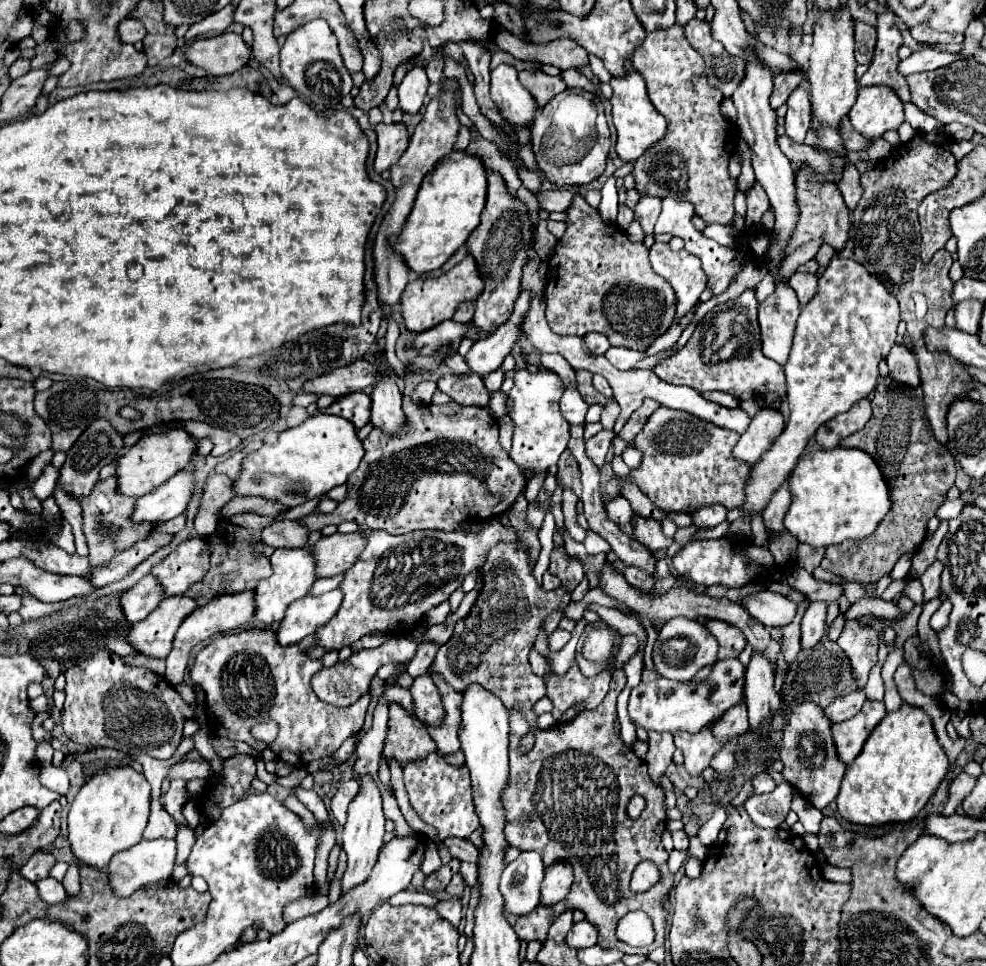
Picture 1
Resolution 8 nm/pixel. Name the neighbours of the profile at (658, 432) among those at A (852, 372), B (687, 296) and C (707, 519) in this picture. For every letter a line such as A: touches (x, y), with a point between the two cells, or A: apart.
A: touches (744, 486)
B: apart
C: touches (711, 505)

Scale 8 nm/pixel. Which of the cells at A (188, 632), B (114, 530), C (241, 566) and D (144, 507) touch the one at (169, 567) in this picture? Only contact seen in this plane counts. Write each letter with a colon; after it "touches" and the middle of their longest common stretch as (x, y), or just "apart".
A: apart
B: apart
C: touches (206, 570)
D: apart

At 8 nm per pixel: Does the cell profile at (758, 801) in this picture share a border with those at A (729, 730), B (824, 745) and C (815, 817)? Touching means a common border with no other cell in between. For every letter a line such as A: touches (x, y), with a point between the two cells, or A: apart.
A: apart
B: touches (790, 785)
C: touches (791, 801)

